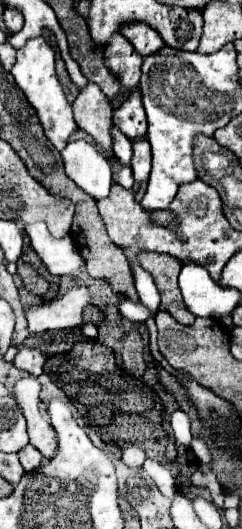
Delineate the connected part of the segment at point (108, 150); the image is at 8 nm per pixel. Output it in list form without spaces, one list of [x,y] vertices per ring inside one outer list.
[[[90,82],[86,84],[86,88],[80,90],[78,98],[72,104],[74,110],[74,118],[76,124],[86,130],[98,148],[102,148],[102,152],[106,154],[106,158],[110,160],[110,168],[114,172],[112,180],[116,182],[116,158],[112,152],[112,136],[110,136],[110,128],[112,128],[112,106],[108,106],[108,98],[102,94],[102,90]]]

